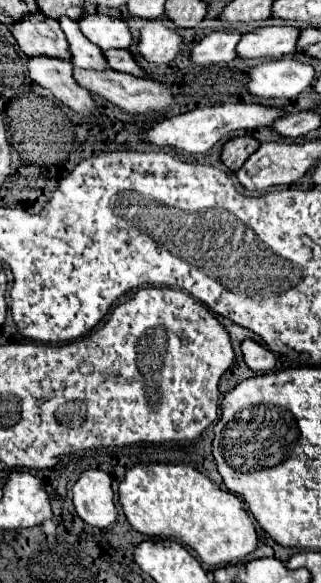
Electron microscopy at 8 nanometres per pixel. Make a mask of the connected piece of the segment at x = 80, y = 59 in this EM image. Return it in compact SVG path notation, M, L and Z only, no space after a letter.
M60 16L58 22L60 22L60 28L64 30L64 34L68 38L72 66L78 66L78 68L96 68L96 70L102 70L102 68L108 66L106 60L104 60L104 56L102 56L102 50L96 44L92 44L90 40L86 40L86 36L80 32L76 20Z

